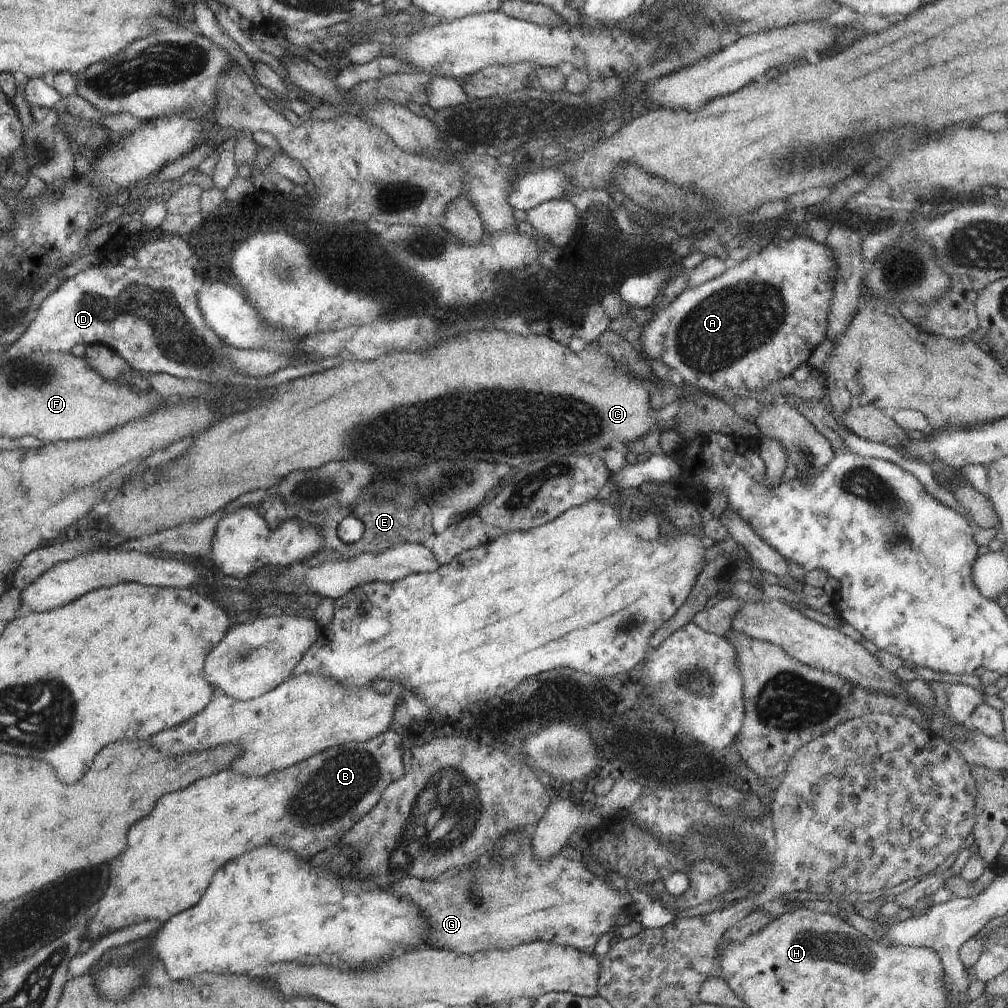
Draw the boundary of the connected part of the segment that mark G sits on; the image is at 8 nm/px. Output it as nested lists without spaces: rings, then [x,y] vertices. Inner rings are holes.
[[[528,827],[524,830],[520,828],[520,832],[516,834],[521,836],[520,842],[523,842],[519,852],[498,867],[469,869],[443,882],[405,878],[386,887],[382,886],[387,893],[413,902],[418,907],[429,923],[425,936],[428,946],[424,947],[455,951],[459,955],[473,955],[493,950],[510,950],[520,945],[544,941],[572,947],[594,956],[594,947],[599,938],[616,931],[618,916],[633,902],[628,891],[622,894],[614,888],[608,876],[594,875],[584,863],[580,864],[582,850],[576,850],[567,844],[555,857],[545,861],[546,864],[540,864],[531,847],[531,830]]]

